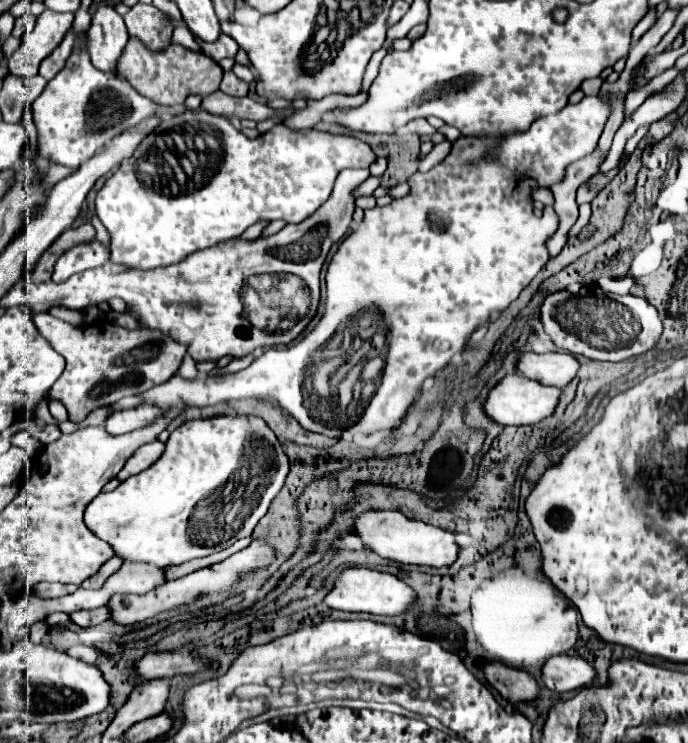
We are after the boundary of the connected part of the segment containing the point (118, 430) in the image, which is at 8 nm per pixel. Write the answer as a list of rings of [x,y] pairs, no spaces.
[[[144,404],[144,406],[132,408],[132,410],[120,410],[120,412],[114,412],[112,416],[106,418],[104,430],[112,436],[126,434],[126,432],[132,432],[132,430],[142,428],[148,422],[156,420],[162,412],[164,410],[160,410],[158,406],[152,406],[152,404]]]

